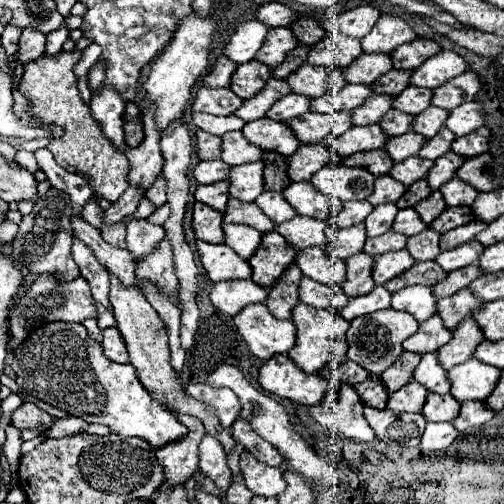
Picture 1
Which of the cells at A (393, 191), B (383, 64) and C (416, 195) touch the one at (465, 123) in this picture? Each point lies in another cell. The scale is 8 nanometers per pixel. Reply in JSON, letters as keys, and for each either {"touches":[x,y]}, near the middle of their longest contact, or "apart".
{"A":"apart","B":"apart","C":"apart"}

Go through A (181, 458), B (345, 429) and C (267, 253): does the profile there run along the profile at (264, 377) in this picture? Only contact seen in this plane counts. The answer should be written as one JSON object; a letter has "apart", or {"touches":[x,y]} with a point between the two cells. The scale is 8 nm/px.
{"A":"apart","B":{"touches":[319,402]},"C":"apart"}

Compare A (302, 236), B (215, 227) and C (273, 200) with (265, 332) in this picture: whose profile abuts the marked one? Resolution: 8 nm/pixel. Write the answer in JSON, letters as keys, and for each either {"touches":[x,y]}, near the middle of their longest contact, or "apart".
{"A":"apart","B":"apart","C":"apart"}

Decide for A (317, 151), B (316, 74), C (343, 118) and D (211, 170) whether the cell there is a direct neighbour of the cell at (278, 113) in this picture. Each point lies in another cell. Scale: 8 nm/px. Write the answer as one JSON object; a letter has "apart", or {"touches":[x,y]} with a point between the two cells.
{"A":"apart","B":{"touches":[301,95]},"C":{"touches":[297,116]},"D":"apart"}

